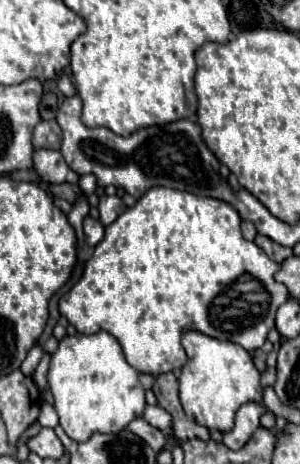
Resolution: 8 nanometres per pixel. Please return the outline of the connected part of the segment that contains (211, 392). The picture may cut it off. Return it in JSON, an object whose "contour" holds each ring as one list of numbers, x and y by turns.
{"contour":[[187,331,181,345,187,351,187,363,179,377,179,399,187,417,207,429,227,433,233,427,235,413,241,405,249,401,263,401,259,371,253,365,251,353,233,341,219,341,199,331]]}

